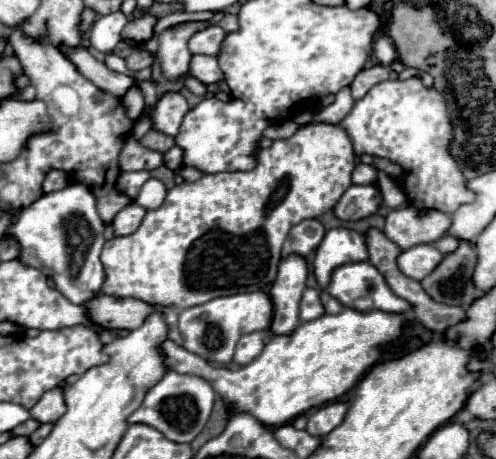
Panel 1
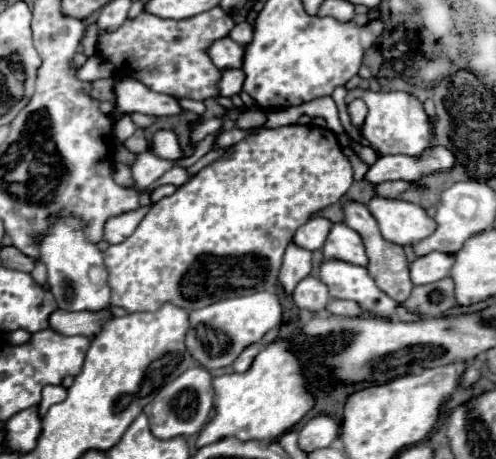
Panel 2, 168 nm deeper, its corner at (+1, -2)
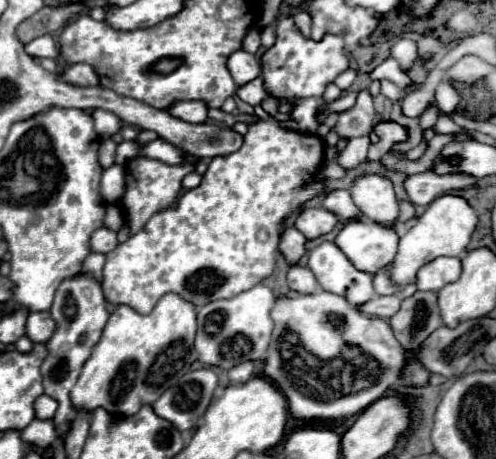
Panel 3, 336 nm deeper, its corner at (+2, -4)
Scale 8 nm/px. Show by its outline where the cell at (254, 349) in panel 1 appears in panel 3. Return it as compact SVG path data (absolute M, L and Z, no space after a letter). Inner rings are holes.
M246 361L242 365L236 365L234 369L228 371L228 377L230 377L230 383L234 385L240 385L240 383L246 383L254 373L254 363L252 361Z

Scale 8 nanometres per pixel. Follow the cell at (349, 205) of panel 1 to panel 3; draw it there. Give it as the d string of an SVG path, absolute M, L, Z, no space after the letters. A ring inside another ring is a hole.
M424 171L418 175L410 175L406 179L406 193L414 205L430 205L436 197L450 193L450 191L462 191L478 185L480 179L470 177L466 173L444 173L438 175L434 171Z

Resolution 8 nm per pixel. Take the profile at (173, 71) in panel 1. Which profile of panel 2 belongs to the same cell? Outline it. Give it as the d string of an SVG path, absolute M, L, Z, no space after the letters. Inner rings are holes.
M221 7L181 21L161 19L143 11L135 19L127 19L127 23L123 23L123 27L113 33L101 31L97 53L103 59L113 61L119 75L129 75L147 85L151 91L203 101L219 95L219 69L207 57L207 47L215 39L227 37L231 27L235 27L231 15Z

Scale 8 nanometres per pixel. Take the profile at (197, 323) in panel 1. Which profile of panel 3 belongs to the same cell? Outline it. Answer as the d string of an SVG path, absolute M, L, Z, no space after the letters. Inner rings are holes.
M260 283L234 299L210 301L210 305L202 305L198 309L198 333L194 343L198 359L204 365L214 365L220 369L232 369L242 361L262 361L274 329L274 321L270 319L274 301L276 295Z

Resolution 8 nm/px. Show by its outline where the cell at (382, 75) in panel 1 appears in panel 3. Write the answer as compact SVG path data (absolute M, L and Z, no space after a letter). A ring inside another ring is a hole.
M360 91L356 105L338 117L338 123L336 123L334 131L338 133L338 137L350 137L350 139L352 137L362 137L362 135L370 133L374 115L376 115L376 111L374 111L370 93Z

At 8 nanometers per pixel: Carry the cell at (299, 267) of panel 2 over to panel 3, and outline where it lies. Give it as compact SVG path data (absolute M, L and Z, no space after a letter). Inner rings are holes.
M292 225L292 227L286 227L282 231L282 237L280 237L280 251L282 255L286 257L288 265L296 265L300 261L300 257L306 253L304 249L304 243L306 243L306 237L302 237L302 233Z

